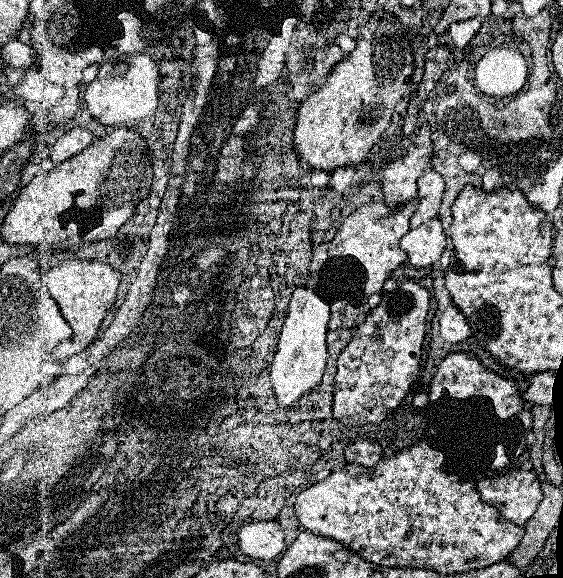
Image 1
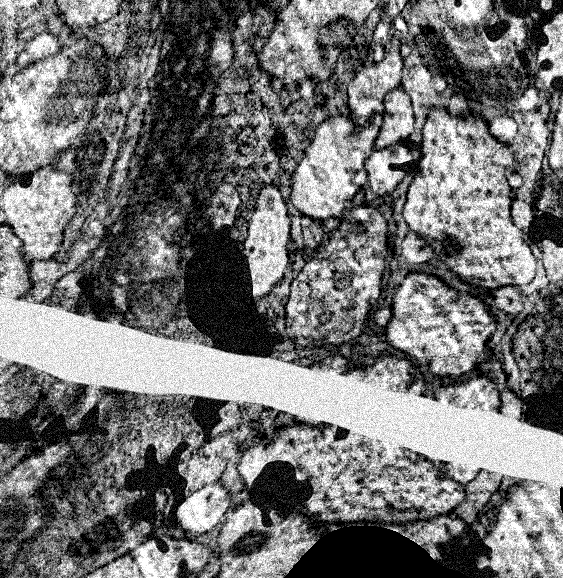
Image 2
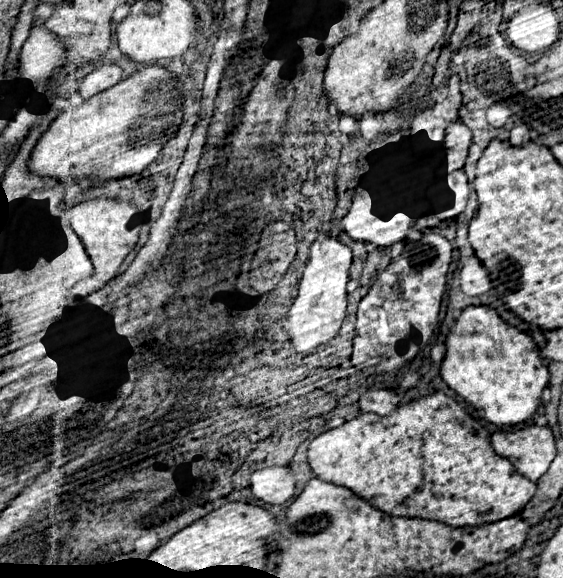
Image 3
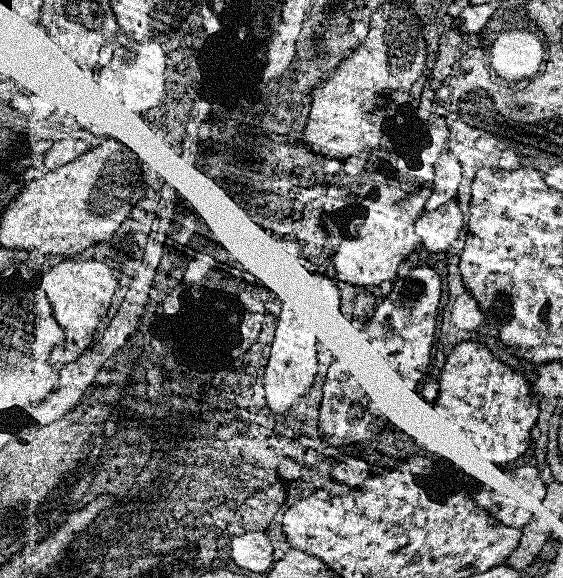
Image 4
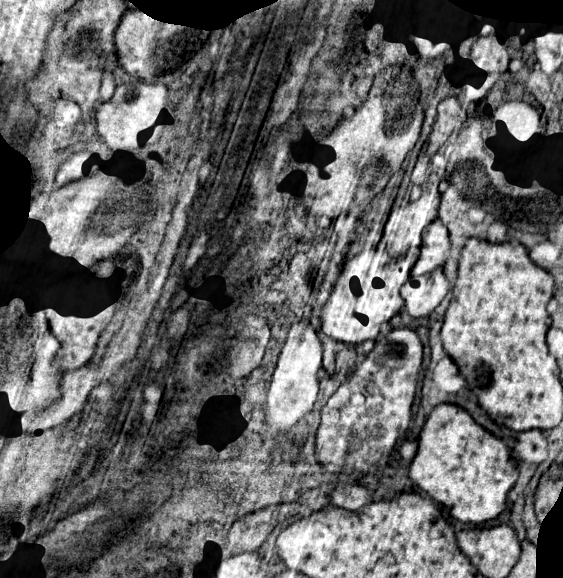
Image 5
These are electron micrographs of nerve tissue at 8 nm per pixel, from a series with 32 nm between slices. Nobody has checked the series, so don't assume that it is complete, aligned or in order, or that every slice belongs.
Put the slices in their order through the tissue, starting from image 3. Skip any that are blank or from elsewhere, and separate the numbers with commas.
3, 1, 4, 5, 2

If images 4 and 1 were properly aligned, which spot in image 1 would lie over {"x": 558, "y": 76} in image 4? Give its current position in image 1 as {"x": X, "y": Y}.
{"x": 543, "y": 93}

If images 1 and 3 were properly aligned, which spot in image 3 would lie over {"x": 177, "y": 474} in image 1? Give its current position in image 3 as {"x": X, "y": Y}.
{"x": 192, "y": 415}

